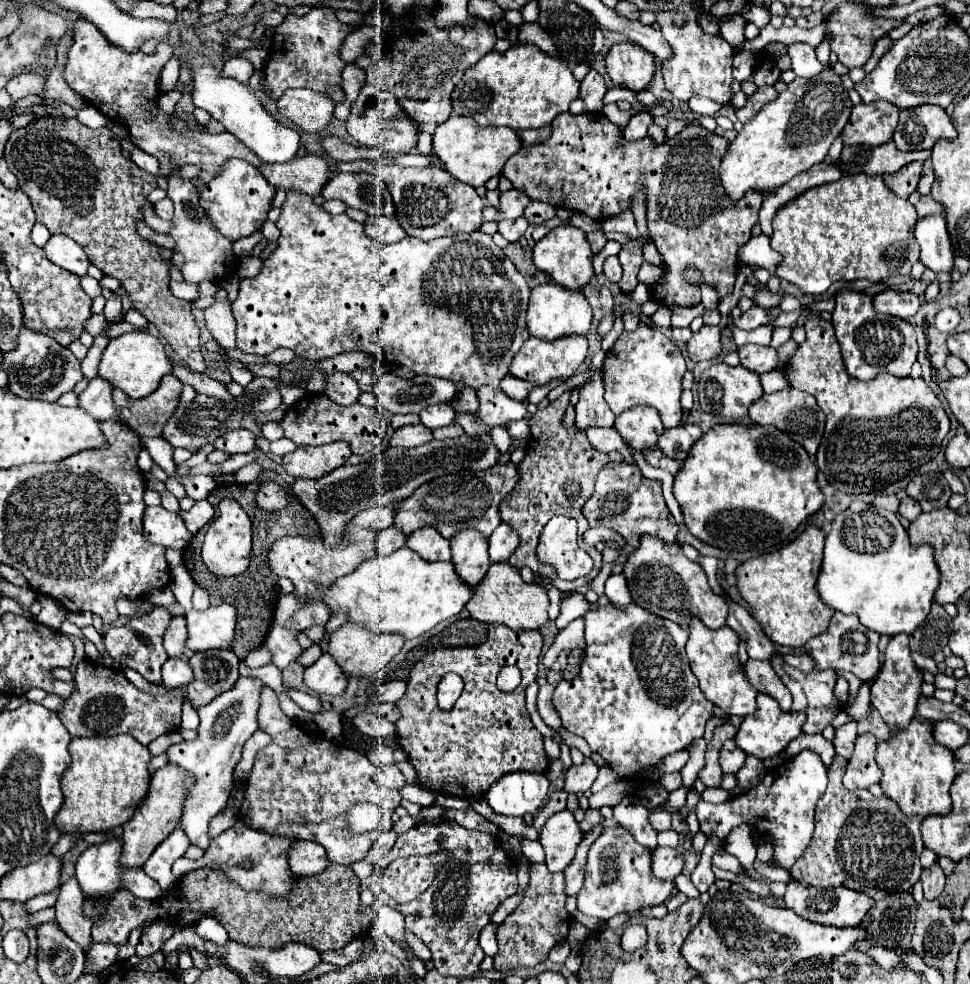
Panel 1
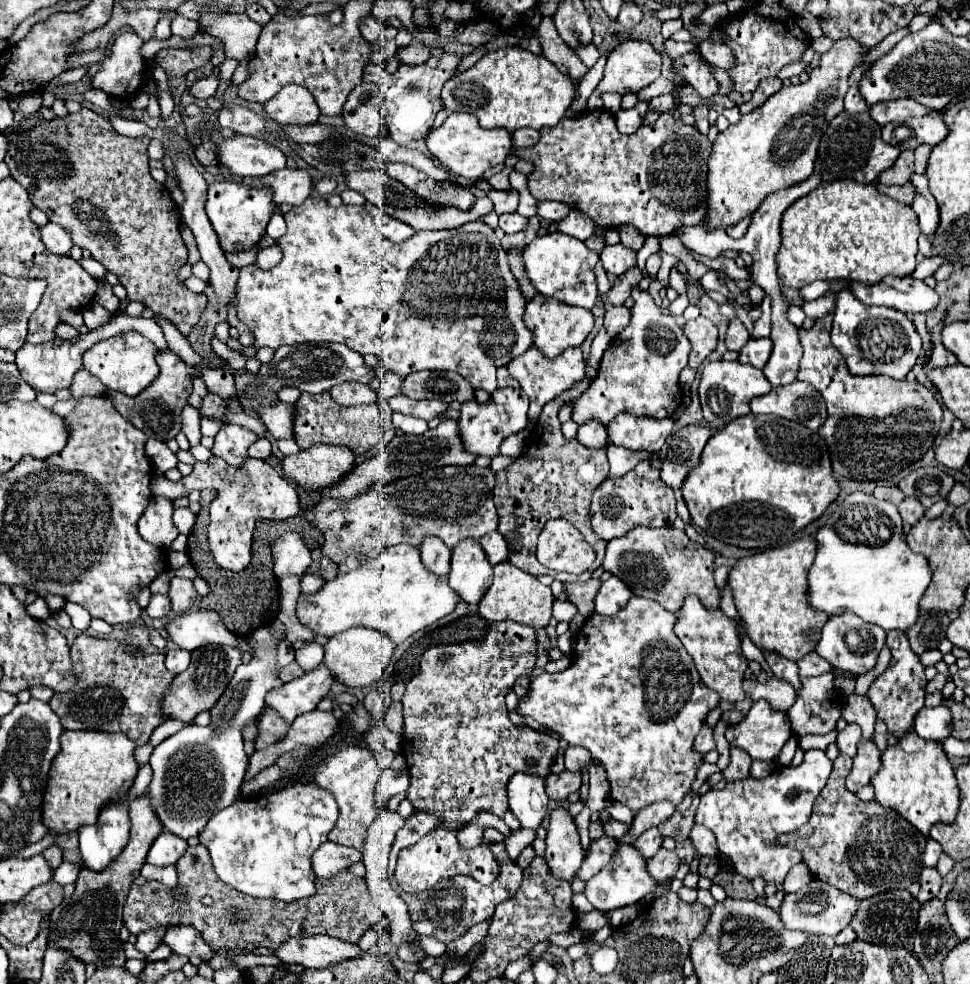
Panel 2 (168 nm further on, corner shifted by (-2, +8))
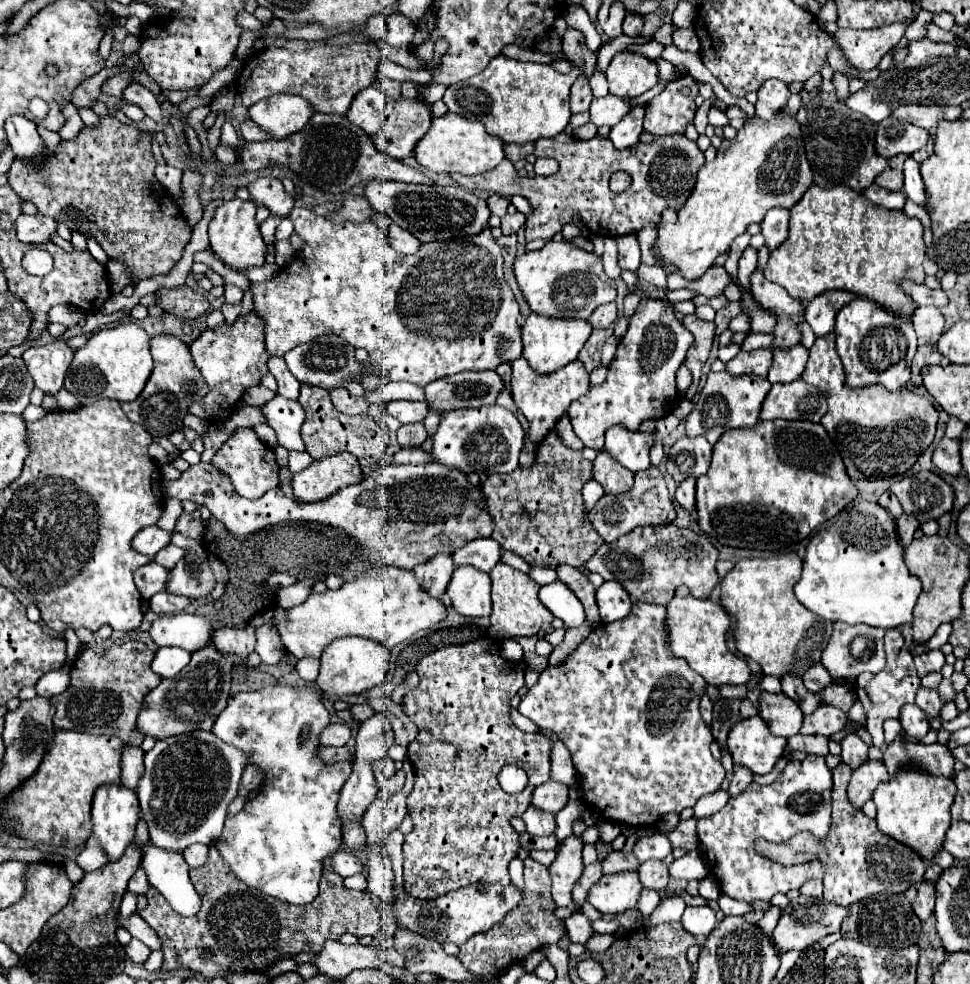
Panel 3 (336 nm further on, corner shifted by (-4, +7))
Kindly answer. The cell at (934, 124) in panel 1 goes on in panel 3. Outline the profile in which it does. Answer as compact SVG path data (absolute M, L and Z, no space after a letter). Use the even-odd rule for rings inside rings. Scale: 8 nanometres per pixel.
M890 116L878 124L876 152L884 158L892 158L900 152L912 154L922 146L926 146L928 138L930 138L928 130Z

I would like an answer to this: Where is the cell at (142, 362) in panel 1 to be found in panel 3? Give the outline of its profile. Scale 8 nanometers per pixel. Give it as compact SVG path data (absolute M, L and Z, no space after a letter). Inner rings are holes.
M132 322L94 332L86 346L76 352L64 388L72 392L80 404L92 404L98 398L114 398L118 402L134 400L152 374L154 362L150 356L150 340L146 330Z

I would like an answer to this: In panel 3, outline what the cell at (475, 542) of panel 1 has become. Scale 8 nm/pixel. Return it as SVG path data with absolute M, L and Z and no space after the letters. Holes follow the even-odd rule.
M456 566L446 594L464 616L488 616L492 610L490 576L474 566Z

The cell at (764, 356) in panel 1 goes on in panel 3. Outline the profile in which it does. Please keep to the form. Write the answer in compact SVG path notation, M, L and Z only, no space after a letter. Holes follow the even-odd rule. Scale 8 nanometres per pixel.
M758 348L752 352L740 352L734 360L726 364L728 374L756 374L756 376L766 376L768 368L772 364L772 350L768 348Z

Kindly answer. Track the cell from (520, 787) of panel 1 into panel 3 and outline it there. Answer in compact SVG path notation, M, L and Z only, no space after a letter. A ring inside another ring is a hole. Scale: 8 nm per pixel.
M528 806L528 810L522 814L522 820L526 824L526 832L532 836L548 836L556 828L556 816L536 810L534 806Z

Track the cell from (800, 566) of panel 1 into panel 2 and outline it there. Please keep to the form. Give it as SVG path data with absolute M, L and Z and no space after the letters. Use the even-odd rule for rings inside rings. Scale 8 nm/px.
M804 535L790 545L742 557L732 567L728 585L732 589L734 605L746 623L748 637L760 651L798 661L816 649L828 617L826 613L814 613L814 609L806 605L806 573L810 571L812 561L814 539Z

